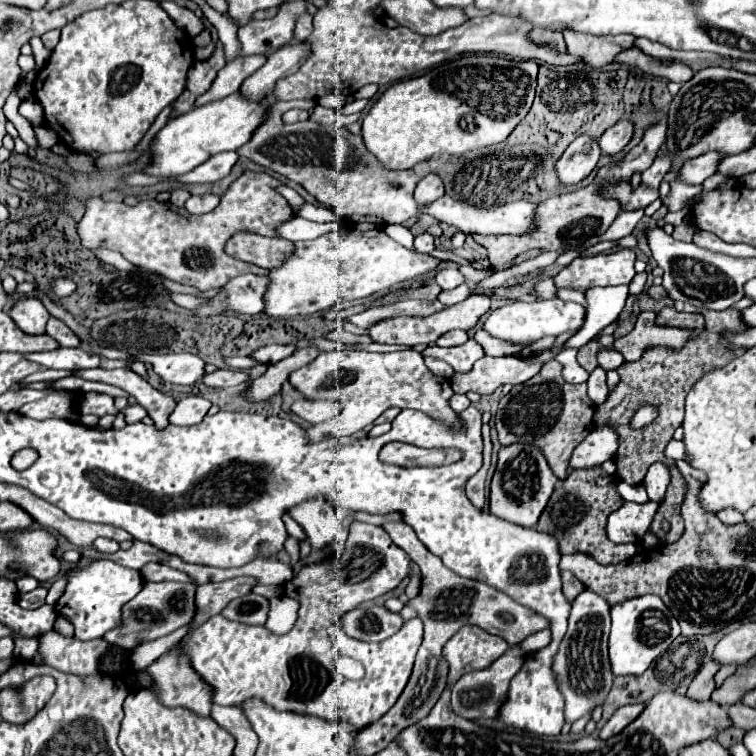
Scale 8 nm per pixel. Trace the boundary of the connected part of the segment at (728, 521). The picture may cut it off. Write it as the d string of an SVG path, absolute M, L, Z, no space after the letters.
M723 509L717 517L719 517L719 521L723 521L725 525L735 525L735 523L743 523L743 521L745 521L743 515L741 515L741 513L735 513L733 509L727 509L727 511Z

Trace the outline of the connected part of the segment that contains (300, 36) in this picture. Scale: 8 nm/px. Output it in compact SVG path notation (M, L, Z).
M303 15L299 17L294 29L294 37L300 42L305 41L313 31L313 17L311 15Z

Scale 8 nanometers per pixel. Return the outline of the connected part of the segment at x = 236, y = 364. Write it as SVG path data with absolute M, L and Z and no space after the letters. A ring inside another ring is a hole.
M233 357L229 360L229 358L225 358L225 362L227 365L230 365L232 368L236 369L247 369L253 366L258 365L258 363L252 359L251 357Z

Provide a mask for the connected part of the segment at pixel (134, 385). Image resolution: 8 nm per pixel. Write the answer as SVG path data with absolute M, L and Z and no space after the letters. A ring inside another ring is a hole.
M77 369L73 371L73 377L81 377L87 381L103 381L115 387L121 387L123 391L127 391L129 395L135 397L135 401L139 405L143 405L149 413L149 417L153 419L154 425L163 427L169 423L169 413L175 409L177 401L171 395L165 395L161 391L157 391L155 387L151 387L143 377L139 377L137 373L133 373L131 369Z

